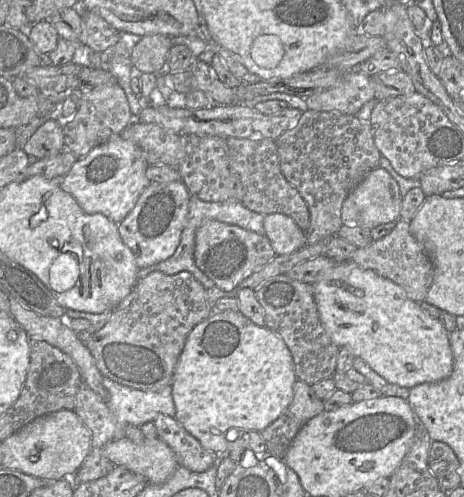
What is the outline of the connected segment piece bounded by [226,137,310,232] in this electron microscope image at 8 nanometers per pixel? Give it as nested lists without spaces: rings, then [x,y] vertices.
[[[229,137],[226,142],[230,170],[237,175],[244,188],[241,204],[251,211],[264,215],[272,213],[285,214],[291,217],[305,232],[310,224],[309,209],[297,189],[287,181],[281,171],[275,140]]]

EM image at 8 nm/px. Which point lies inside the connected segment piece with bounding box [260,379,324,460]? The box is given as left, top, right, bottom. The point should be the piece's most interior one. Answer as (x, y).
(278, 436)

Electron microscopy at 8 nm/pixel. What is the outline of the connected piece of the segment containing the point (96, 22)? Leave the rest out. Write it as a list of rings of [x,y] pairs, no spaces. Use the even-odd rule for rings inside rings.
[[[83,9],[80,43],[94,52],[103,52],[114,46],[120,39],[120,32],[101,16]]]

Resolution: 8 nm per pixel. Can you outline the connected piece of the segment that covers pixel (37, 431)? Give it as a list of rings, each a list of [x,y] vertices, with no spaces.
[[[59,410],[34,419],[1,442],[2,468],[17,470],[44,481],[74,474],[91,449],[92,435],[74,410]]]

